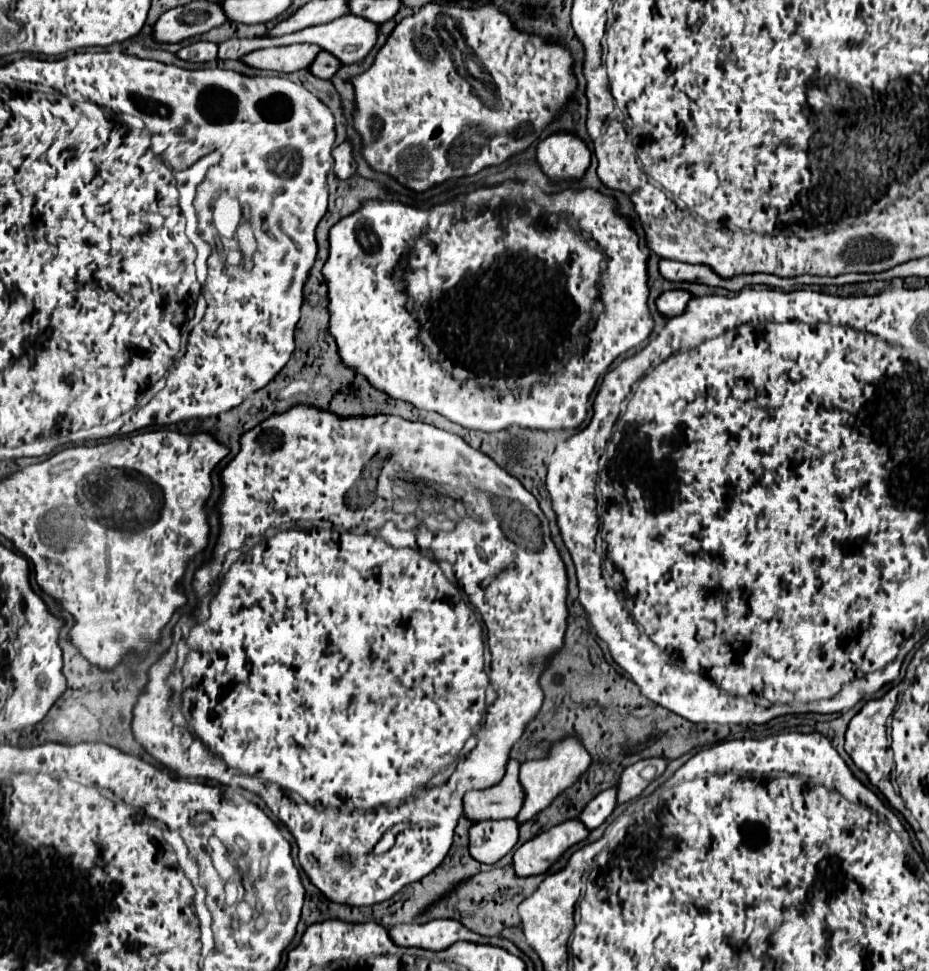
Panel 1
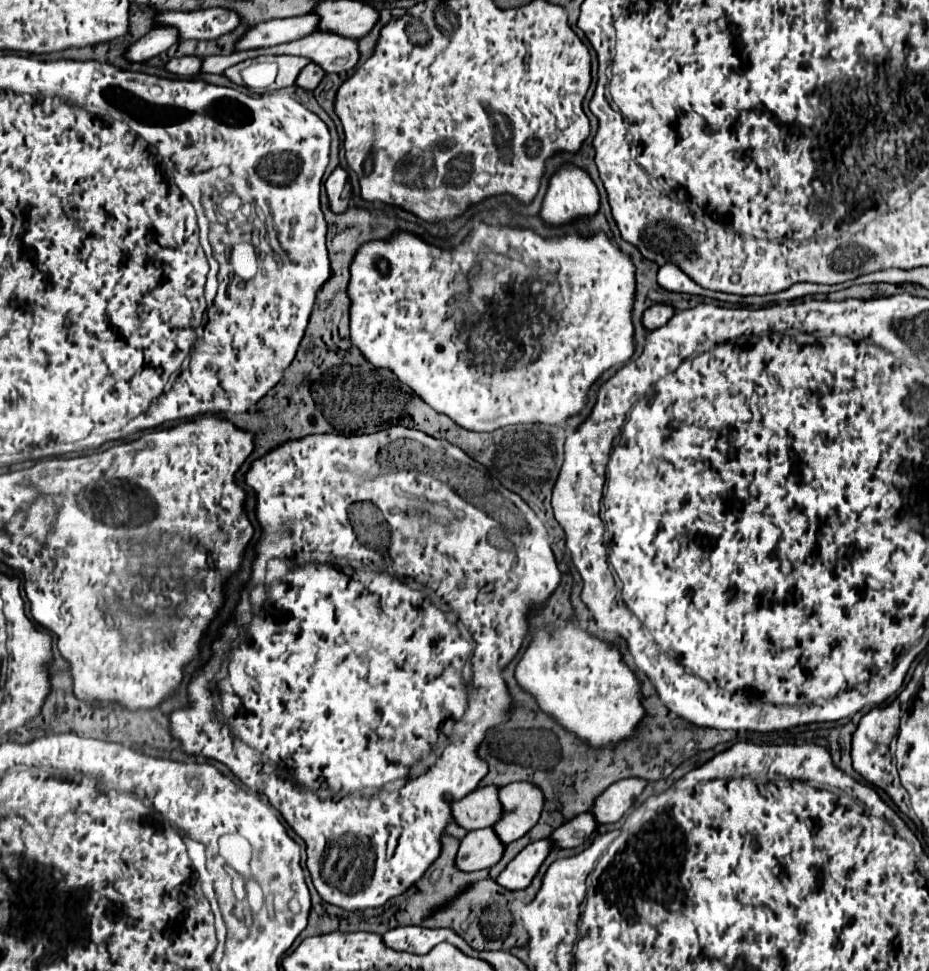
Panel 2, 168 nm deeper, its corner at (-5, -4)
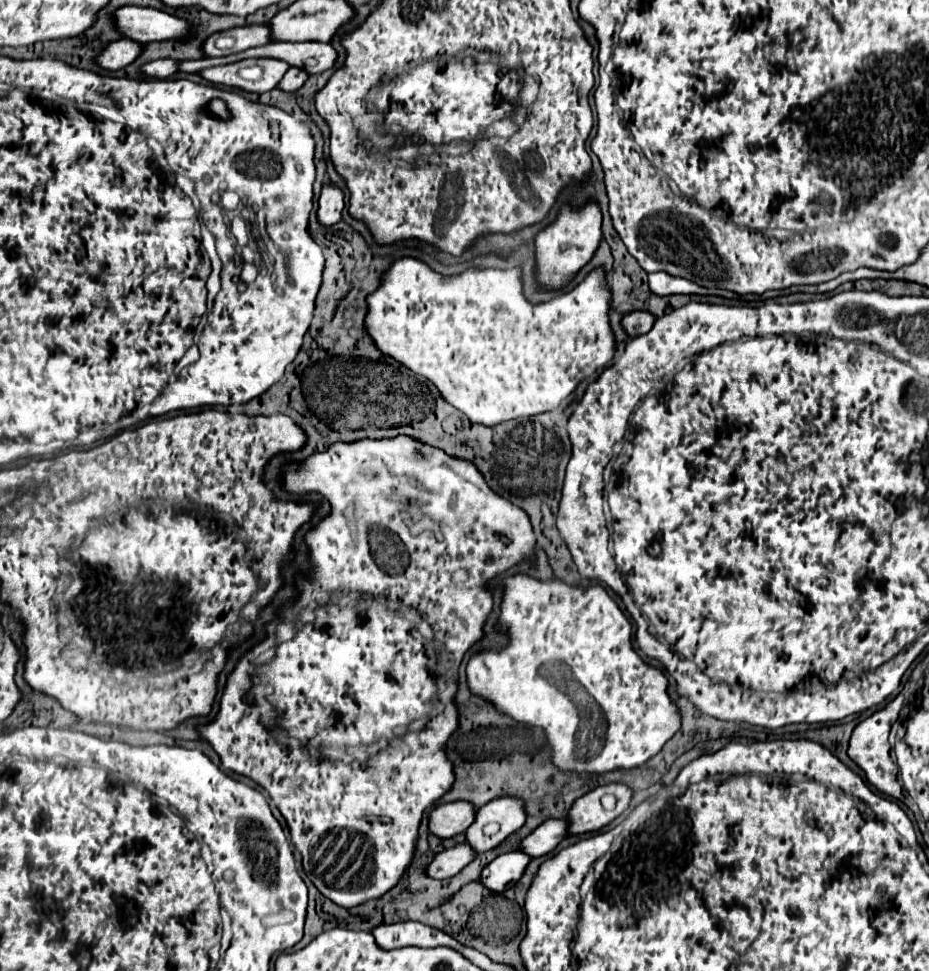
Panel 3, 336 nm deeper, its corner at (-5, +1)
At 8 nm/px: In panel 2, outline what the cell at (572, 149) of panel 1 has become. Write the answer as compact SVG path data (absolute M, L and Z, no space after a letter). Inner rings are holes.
M565 164L549 180L549 190L545 194L543 210L539 216L547 226L557 228L557 226L567 226L579 218L591 218L597 214L597 210L599 210L599 192L593 180L589 178L589 174L573 164Z

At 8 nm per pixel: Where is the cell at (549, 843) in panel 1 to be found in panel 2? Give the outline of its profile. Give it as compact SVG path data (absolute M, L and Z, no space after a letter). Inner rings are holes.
M537 840L525 846L517 854L517 858L513 858L513 862L505 866L505 870L495 878L495 882L507 890L525 890L531 884L543 860L547 858L549 850L551 850L549 840Z

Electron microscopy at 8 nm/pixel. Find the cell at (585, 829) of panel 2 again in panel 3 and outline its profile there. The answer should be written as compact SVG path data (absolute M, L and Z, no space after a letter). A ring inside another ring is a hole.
M549 819L545 825L539 825L529 837L525 837L521 849L529 853L531 857L541 857L553 851L569 833L569 821L567 819Z

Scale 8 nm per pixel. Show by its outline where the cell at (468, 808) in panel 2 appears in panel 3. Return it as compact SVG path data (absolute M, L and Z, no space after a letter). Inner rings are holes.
M451 801L433 809L429 817L429 831L441 839L465 833L475 821L477 807L471 801Z

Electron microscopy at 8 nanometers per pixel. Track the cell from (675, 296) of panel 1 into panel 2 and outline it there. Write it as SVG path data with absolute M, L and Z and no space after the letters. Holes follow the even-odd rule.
M665 304L651 306L651 308L643 314L643 318L641 318L643 328L649 330L649 332L651 332L651 330L657 330L657 328L665 326L667 320L669 320L673 314L675 314L675 310L673 310L671 306L665 306Z

